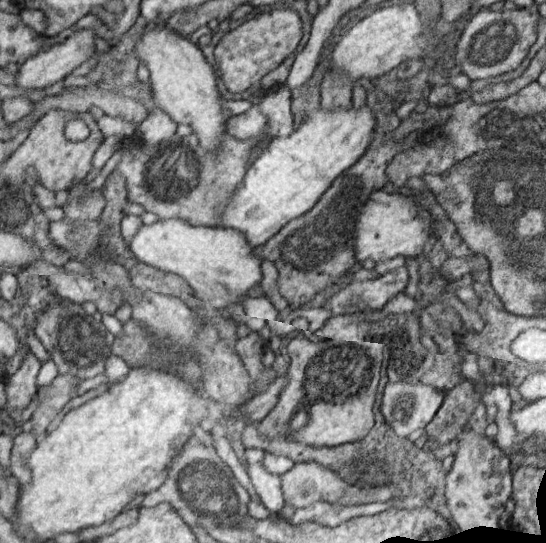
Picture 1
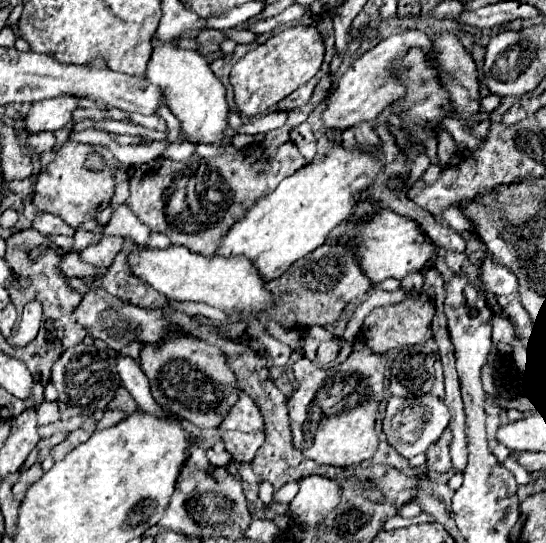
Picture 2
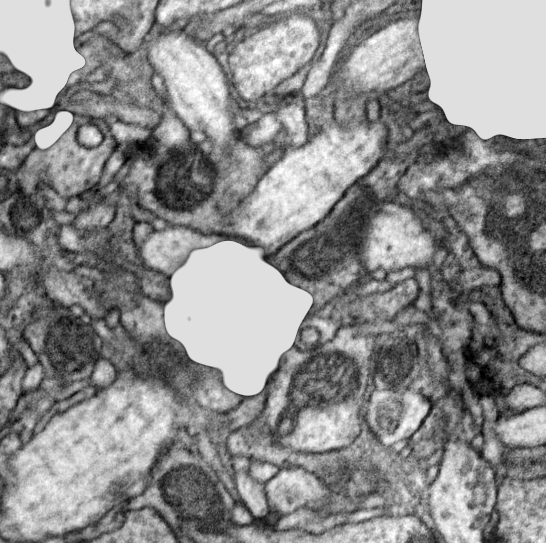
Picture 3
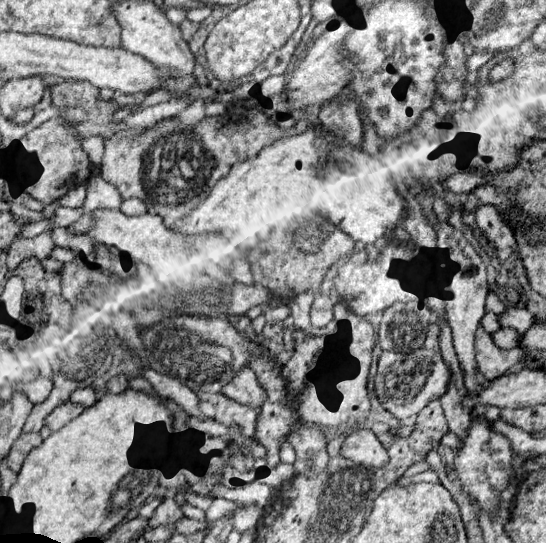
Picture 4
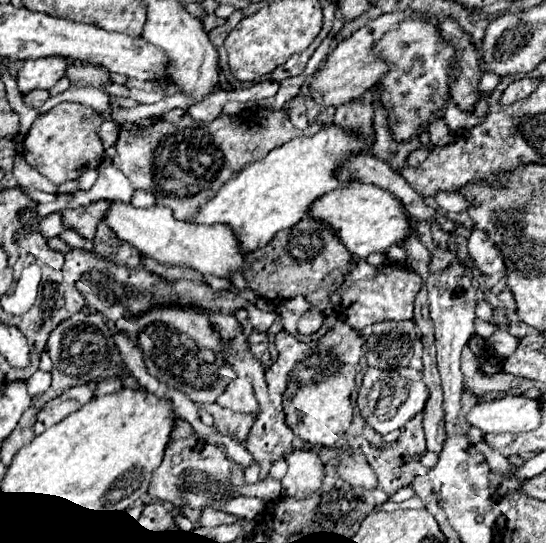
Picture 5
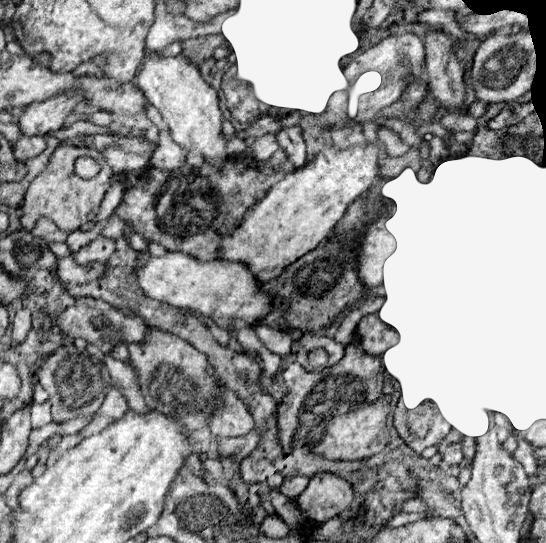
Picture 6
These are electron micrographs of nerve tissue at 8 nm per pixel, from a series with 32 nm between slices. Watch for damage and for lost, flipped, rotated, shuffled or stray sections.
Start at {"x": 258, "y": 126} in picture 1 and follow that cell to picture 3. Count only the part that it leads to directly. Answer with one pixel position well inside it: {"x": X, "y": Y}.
{"x": 267, "y": 129}

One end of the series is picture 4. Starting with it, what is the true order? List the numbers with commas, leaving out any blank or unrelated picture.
4, 5, 2, 6, 3, 1

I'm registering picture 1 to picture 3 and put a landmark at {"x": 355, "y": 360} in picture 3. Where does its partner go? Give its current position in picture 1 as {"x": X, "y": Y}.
{"x": 367, "y": 352}

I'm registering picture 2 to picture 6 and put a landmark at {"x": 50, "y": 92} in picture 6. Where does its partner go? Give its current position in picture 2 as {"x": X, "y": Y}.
{"x": 59, "y": 87}

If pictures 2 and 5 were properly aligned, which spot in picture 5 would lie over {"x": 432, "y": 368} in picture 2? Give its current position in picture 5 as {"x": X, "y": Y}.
{"x": 412, "y": 345}

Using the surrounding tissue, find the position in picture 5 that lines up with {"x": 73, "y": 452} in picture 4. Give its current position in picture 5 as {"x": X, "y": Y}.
{"x": 65, "y": 450}

